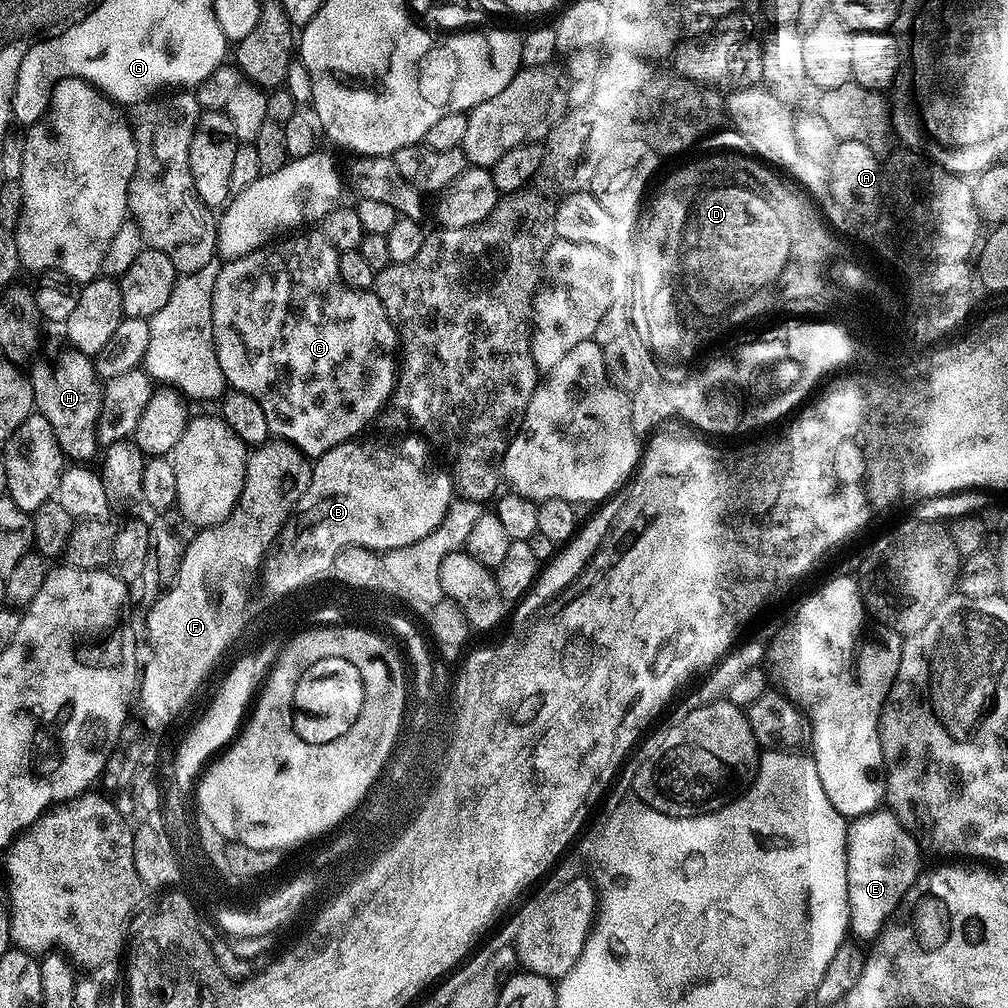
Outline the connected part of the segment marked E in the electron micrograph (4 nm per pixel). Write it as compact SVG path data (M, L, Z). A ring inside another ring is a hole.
M890 810L867 812L849 823L846 846L848 927L857 941L875 940L885 924L896 916L896 908L902 902L906 890L914 886L916 877L922 871L920 856L920 845Z

